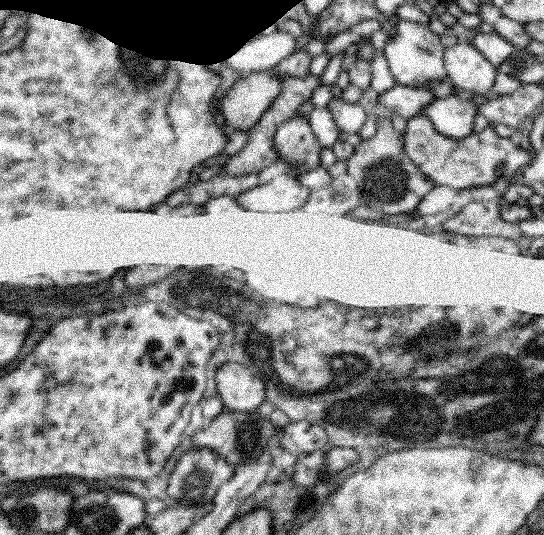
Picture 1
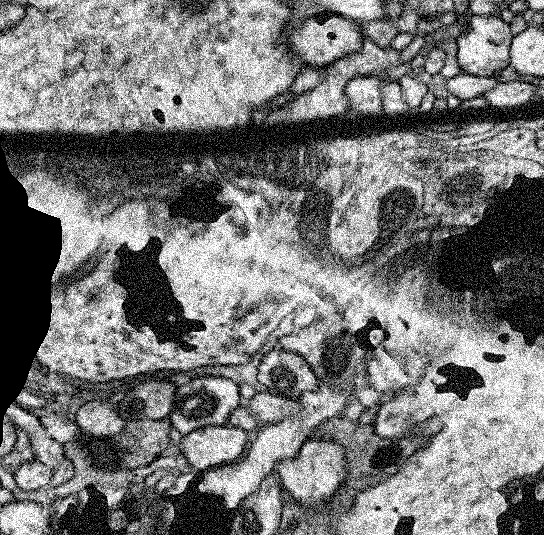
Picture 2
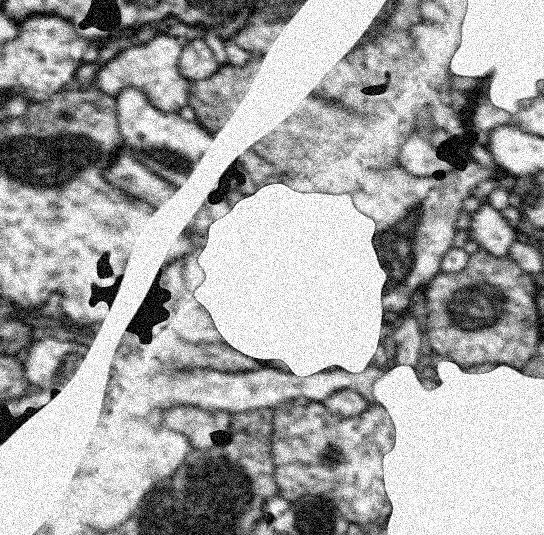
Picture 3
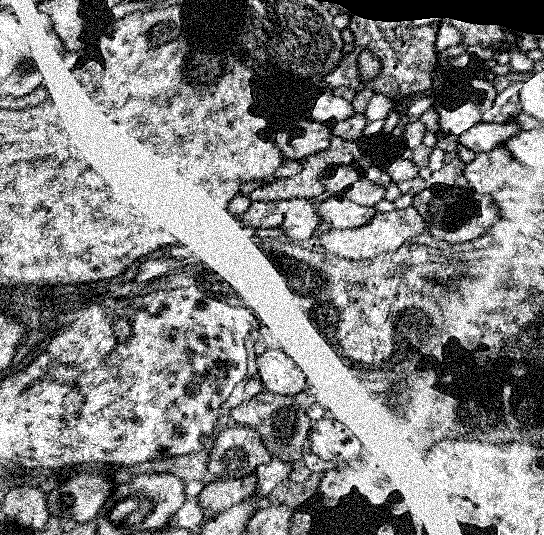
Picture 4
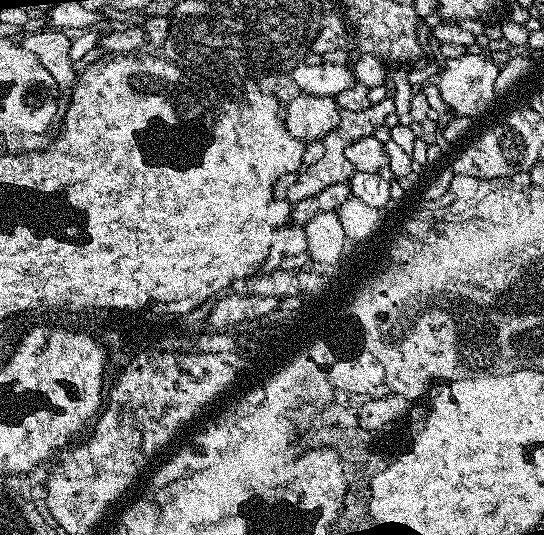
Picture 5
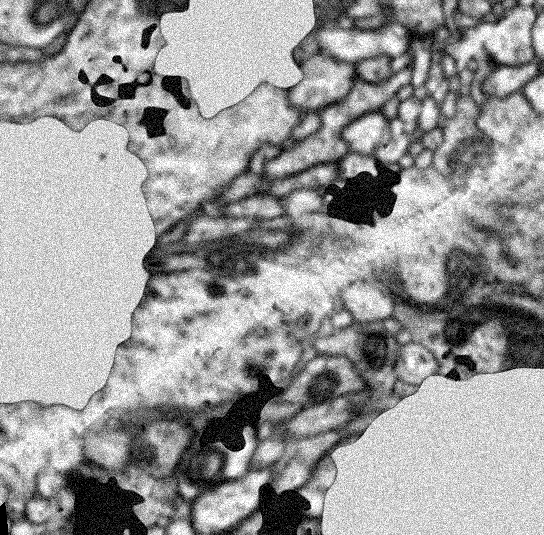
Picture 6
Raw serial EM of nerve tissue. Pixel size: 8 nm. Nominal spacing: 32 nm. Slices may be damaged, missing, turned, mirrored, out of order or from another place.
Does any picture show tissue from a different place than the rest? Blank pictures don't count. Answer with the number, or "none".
3

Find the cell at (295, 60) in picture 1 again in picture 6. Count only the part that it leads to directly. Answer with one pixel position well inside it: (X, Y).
(378, 71)

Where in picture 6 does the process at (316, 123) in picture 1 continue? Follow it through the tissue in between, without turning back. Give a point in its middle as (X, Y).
(429, 112)

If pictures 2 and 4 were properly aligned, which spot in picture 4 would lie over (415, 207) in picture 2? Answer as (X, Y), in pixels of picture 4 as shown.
(435, 329)

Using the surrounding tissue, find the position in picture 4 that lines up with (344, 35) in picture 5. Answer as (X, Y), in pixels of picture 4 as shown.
(362, 75)

